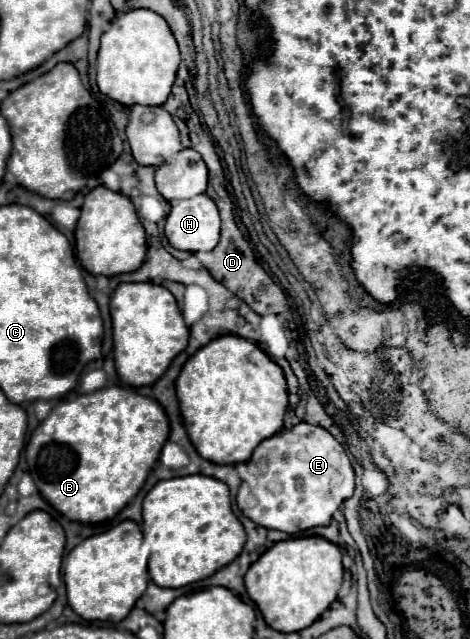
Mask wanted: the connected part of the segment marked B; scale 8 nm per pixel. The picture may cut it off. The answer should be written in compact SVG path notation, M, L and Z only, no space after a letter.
M114 384L114 386L106 386L106 388L100 388L100 390L90 392L90 394L78 394L78 396L72 398L72 400L60 400L60 402L52 408L50 416L32 432L32 436L30 436L30 440L28 440L28 446L26 446L26 464L28 464L30 476L32 476L34 484L36 484L36 488L40 490L42 498L48 500L60 514L64 514L66 518L70 518L70 520L74 520L74 522L98 524L98 522L104 522L104 520L114 518L114 516L138 494L138 490L140 490L142 484L146 482L146 478L148 478L154 462L156 462L158 456L160 456L162 446L164 446L166 440L168 440L168 432L170 432L170 428L168 428L168 418L166 418L166 414L164 414L164 408L162 408L156 400L138 394L138 392L136 392L134 388L130 388L130 386L118 386L118 384Z

